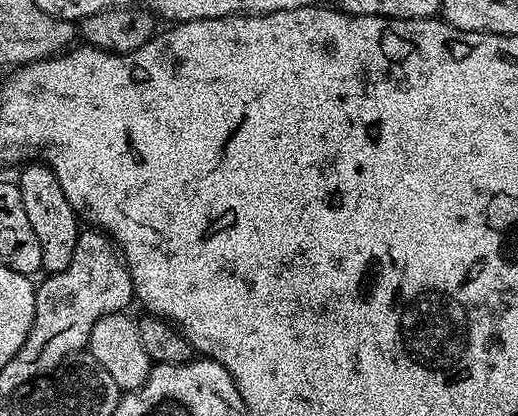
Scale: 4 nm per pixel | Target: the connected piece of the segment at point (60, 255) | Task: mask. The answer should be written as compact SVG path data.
M42 162L28 163L23 170L17 177L17 183L21 190L21 202L25 202L25 214L33 225L33 234L37 234L37 242L41 242L42 271L47 274L60 272L69 266L69 262L73 262L73 250L77 246L81 221L73 206L69 206L65 194L61 194L61 186L53 170L49 170Z

